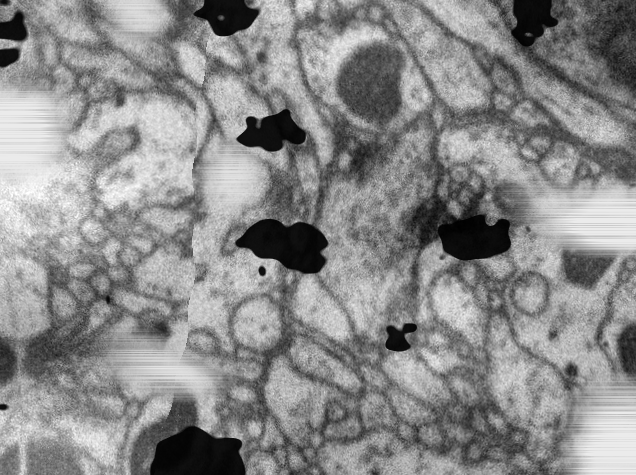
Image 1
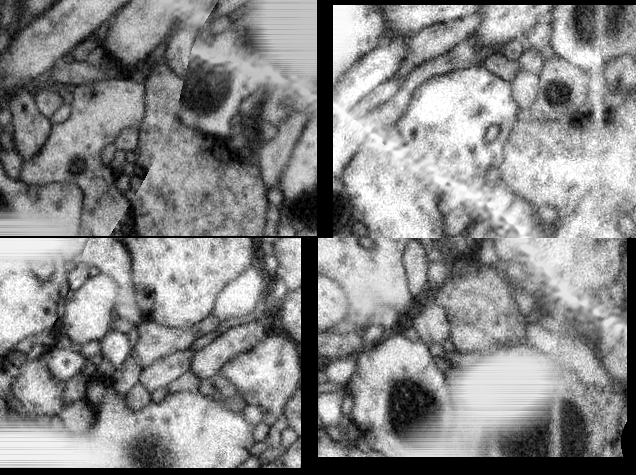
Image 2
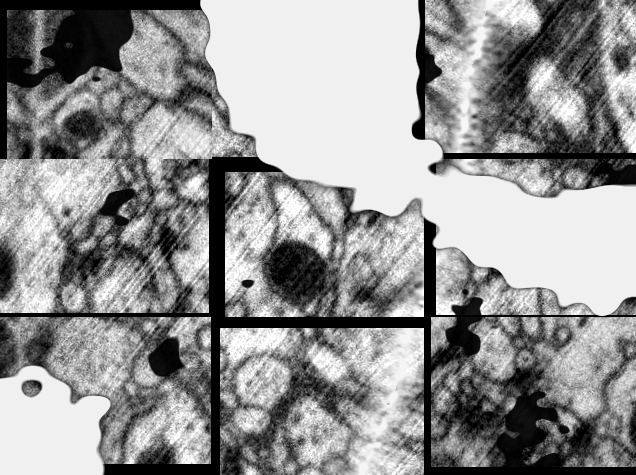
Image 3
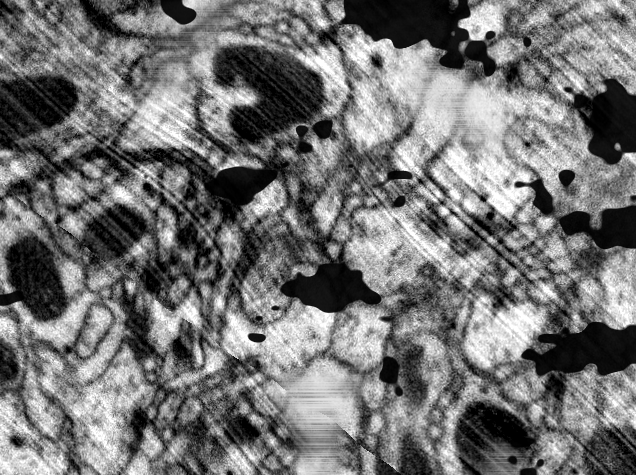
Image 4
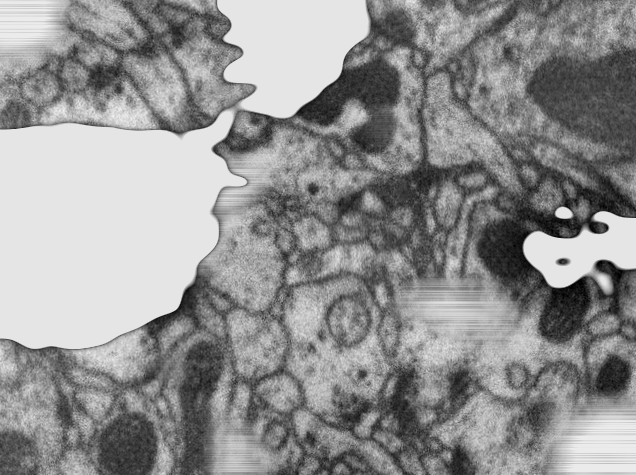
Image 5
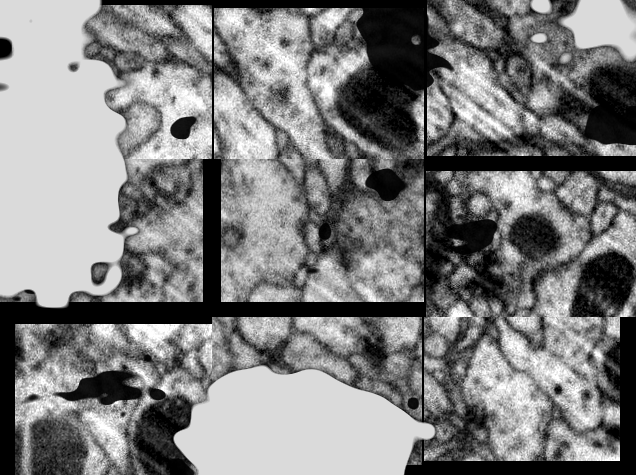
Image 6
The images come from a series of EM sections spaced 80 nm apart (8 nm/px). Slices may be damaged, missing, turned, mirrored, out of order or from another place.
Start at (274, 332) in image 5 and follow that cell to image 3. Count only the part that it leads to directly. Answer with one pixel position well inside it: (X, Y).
(268, 382)

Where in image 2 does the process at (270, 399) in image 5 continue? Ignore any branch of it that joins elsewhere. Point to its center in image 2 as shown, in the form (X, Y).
(235, 341)

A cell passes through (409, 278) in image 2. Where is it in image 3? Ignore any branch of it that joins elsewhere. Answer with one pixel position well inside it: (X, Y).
(168, 287)

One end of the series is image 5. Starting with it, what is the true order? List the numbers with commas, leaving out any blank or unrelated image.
5, 4, 6, 1, 2, 3

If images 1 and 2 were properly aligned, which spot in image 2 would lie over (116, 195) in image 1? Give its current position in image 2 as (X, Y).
(480, 167)

